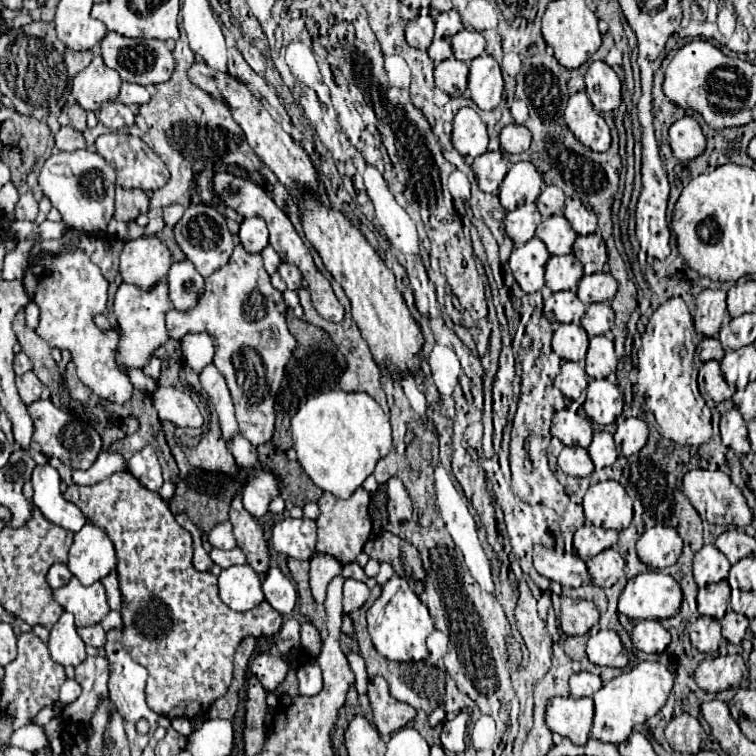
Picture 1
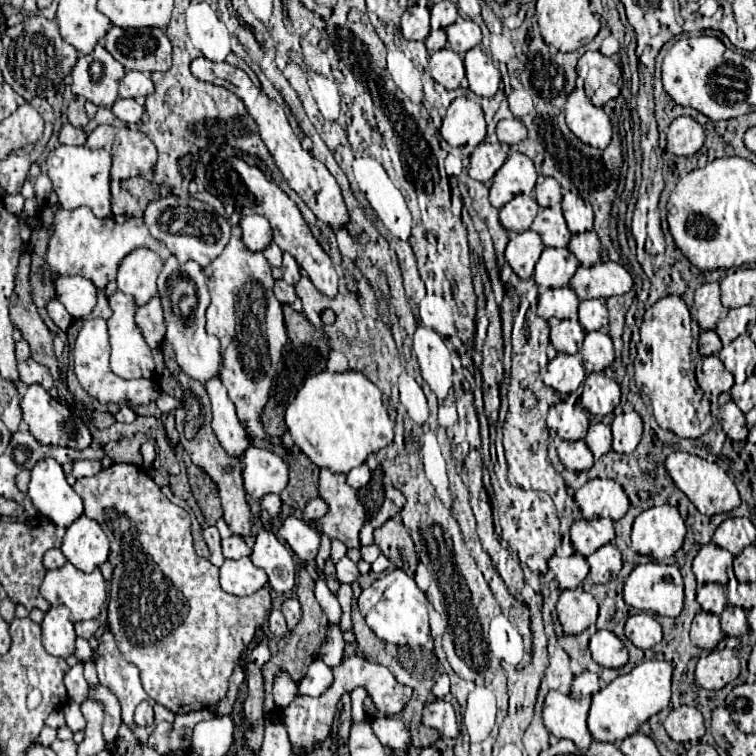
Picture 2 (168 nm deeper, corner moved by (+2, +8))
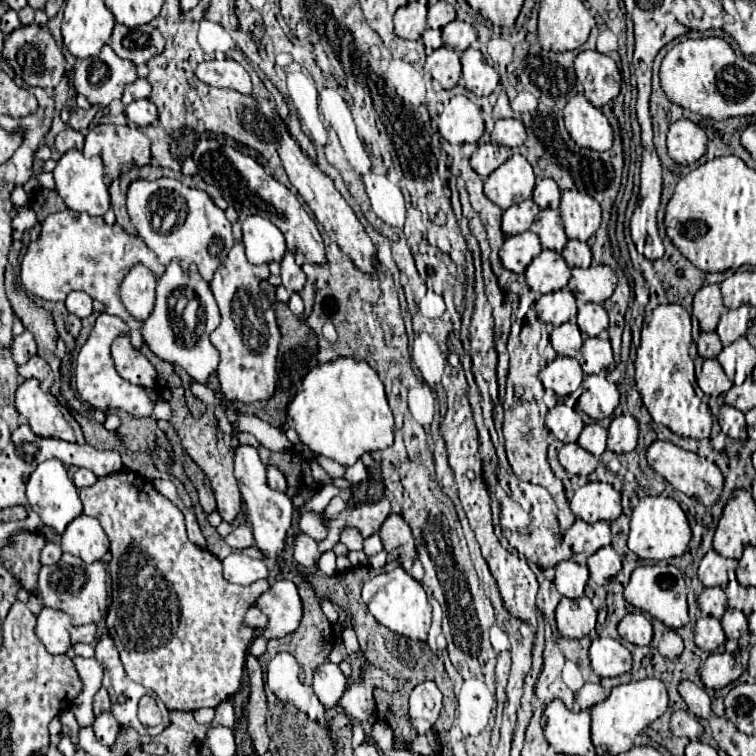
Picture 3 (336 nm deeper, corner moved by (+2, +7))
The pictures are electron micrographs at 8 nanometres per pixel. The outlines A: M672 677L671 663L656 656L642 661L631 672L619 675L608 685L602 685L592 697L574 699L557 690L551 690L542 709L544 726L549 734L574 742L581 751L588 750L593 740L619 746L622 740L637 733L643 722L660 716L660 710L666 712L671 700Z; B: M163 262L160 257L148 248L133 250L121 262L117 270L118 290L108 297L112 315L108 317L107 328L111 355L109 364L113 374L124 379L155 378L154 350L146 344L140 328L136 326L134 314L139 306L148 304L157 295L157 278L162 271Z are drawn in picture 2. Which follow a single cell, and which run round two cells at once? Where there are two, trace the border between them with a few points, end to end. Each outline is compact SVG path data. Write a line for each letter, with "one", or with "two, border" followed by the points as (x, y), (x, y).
A: two, border (591, 697), (586, 724), (589, 734), (593, 739)
B: two, border (118, 290), (127, 294), (138, 306)

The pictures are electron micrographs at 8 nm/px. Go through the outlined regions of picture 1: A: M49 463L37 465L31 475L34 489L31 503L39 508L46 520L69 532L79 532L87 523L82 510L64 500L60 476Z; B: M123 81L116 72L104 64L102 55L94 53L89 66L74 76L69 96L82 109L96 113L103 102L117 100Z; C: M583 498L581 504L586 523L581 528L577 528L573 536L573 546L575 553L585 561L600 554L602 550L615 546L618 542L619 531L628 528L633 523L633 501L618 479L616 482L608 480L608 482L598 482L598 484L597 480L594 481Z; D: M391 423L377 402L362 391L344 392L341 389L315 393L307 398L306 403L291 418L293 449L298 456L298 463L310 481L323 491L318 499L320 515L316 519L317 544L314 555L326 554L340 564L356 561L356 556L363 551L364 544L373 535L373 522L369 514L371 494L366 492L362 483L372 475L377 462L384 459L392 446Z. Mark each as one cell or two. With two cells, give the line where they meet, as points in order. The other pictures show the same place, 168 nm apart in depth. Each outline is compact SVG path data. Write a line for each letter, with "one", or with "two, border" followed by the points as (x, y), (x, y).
A: one
B: one
C: two, border (586, 522), (602, 527), (618, 531)
D: two, border (360, 488), (358, 487), (346, 499), (336, 497), (326, 491), (323, 492)

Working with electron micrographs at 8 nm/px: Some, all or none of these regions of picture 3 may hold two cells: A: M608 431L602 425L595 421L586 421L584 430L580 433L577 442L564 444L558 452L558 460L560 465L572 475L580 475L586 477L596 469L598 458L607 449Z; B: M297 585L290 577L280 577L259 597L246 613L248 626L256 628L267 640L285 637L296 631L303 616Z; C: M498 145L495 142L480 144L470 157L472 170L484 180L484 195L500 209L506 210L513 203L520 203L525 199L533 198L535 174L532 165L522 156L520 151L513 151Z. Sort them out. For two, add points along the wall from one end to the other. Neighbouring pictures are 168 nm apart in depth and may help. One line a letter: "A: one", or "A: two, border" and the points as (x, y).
A: two, border (576, 442), (587, 450), (597, 458)
B: two, border (254, 606), (257, 606), (267, 619), (267, 624), (261, 632)
C: two, border (511, 156), (497, 167), (484, 180)

